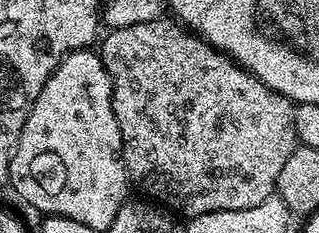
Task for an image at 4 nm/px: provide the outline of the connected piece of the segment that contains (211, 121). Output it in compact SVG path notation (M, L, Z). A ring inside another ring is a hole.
M161 17L145 23L111 28L107 32L109 35L105 39L103 36L98 43L100 60L112 82L112 108L120 130L120 146L127 178L131 182L133 179L137 189L145 191L149 195L145 195L149 200L163 205L169 212L175 213L177 216L184 215L183 217L205 215L215 211L250 209L262 201L273 198L278 173L282 173L282 165L286 165L290 153L294 153L298 146L296 130L294 129L293 100L287 99L284 95L279 95L271 87L267 87L256 75L245 71L235 59L216 47L211 47L205 39L201 39L199 35L189 31L179 22L167 18Z

